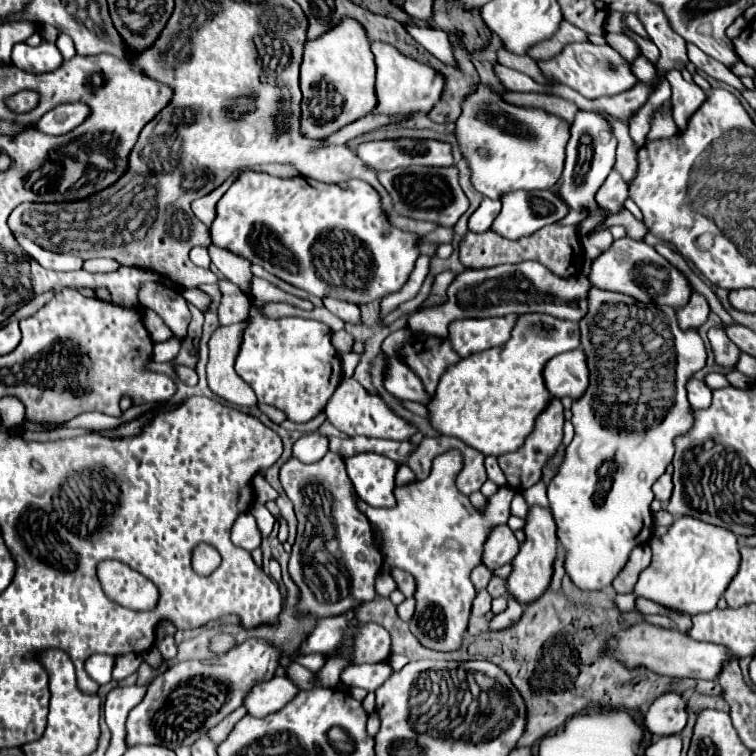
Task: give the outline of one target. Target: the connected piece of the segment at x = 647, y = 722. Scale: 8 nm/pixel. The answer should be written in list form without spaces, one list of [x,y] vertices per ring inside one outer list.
[[[665,693],[649,707],[643,717],[645,729],[655,737],[681,733],[687,723],[685,701],[679,693]]]

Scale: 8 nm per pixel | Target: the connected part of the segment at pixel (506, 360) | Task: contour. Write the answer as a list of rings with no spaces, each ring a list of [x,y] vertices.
[[[541,313],[519,315],[517,323],[513,325],[511,339],[503,347],[499,347],[499,355],[497,355],[497,349],[487,349],[481,353],[473,353],[445,369],[445,373],[439,379],[435,397],[427,403],[431,427],[441,435],[461,439],[465,445],[481,451],[483,455],[499,457],[503,453],[519,449],[525,437],[531,433],[535,417],[545,409],[551,397],[541,377],[545,363],[551,357],[577,349],[577,347],[579,347],[577,323],[567,321],[567,319],[557,319],[553,315],[541,315]]]

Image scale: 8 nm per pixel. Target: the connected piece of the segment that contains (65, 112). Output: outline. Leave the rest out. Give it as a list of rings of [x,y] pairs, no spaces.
[[[81,101],[65,103],[45,113],[33,127],[45,135],[65,135],[81,125],[89,115],[89,107]]]

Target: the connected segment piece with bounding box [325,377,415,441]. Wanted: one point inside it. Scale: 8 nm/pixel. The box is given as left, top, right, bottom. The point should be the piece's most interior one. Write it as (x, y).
(353, 410)

